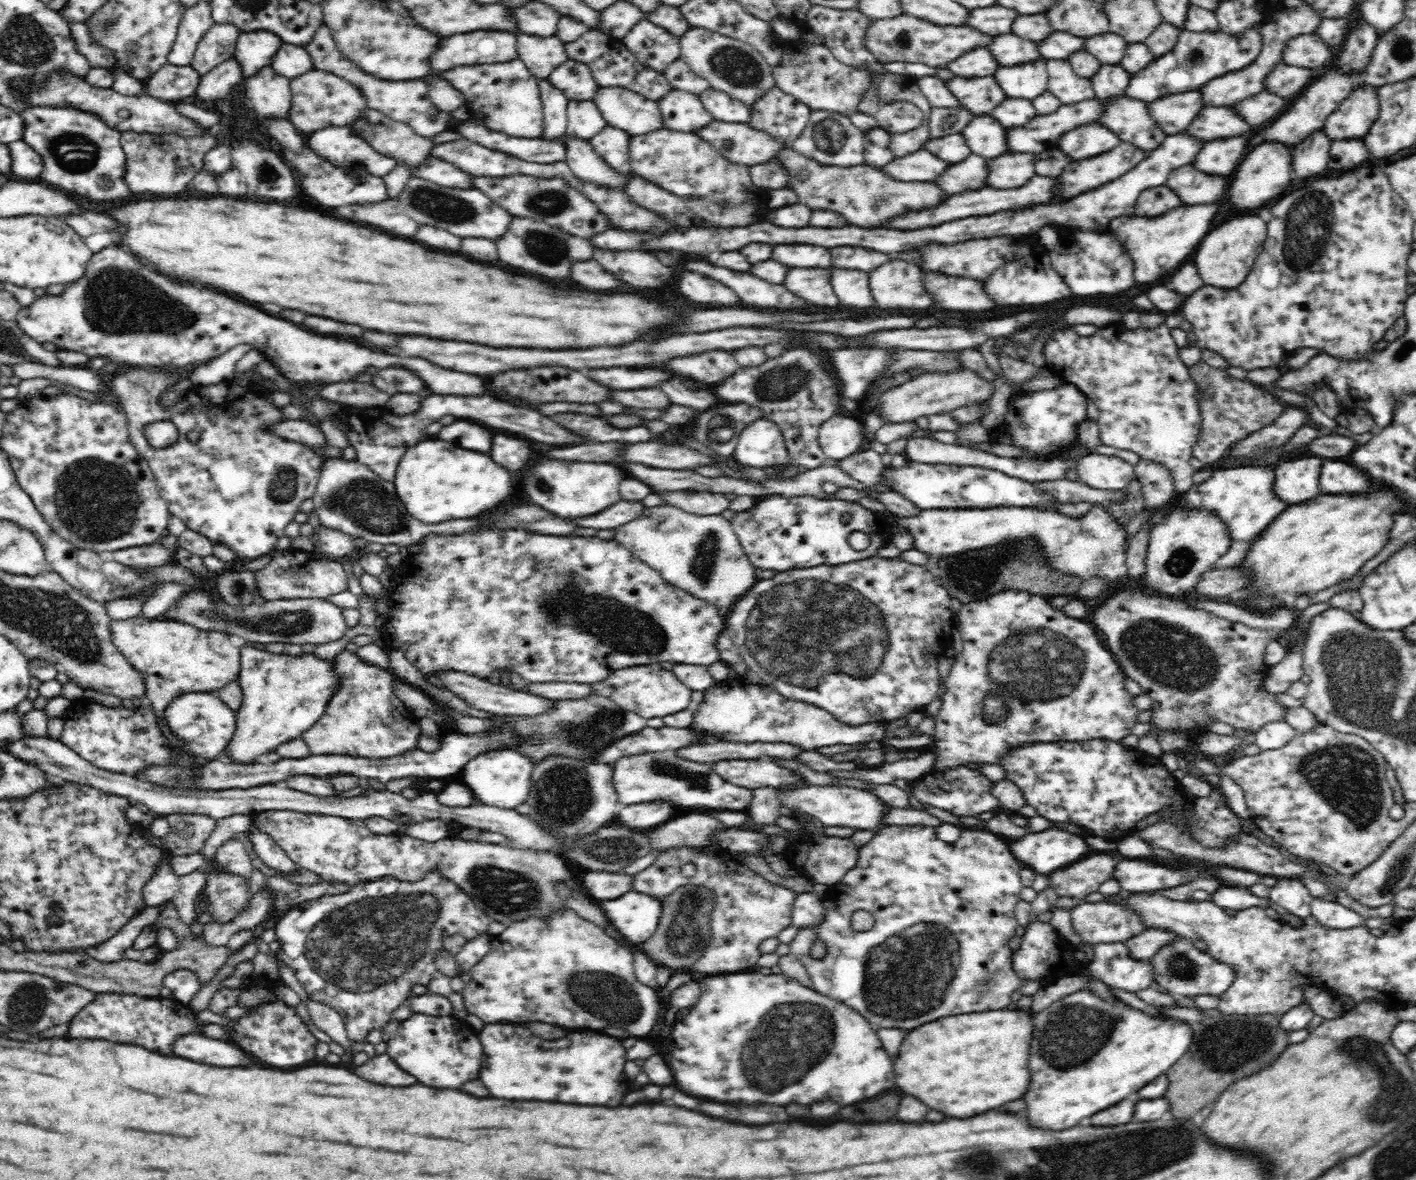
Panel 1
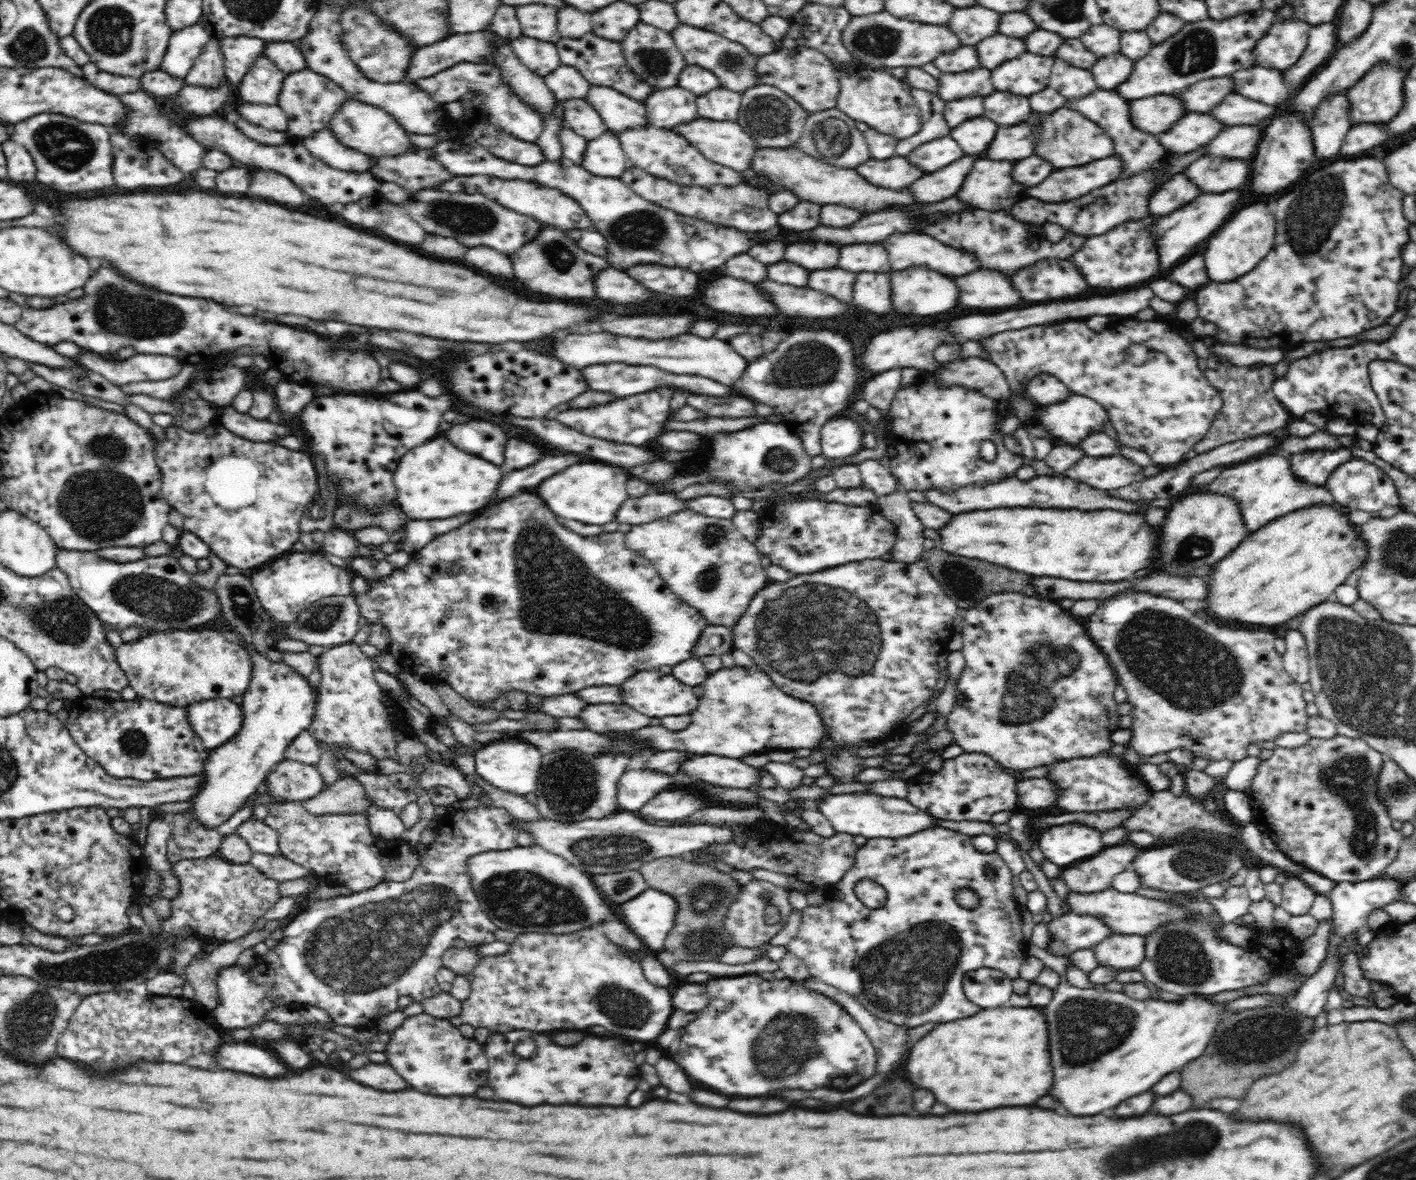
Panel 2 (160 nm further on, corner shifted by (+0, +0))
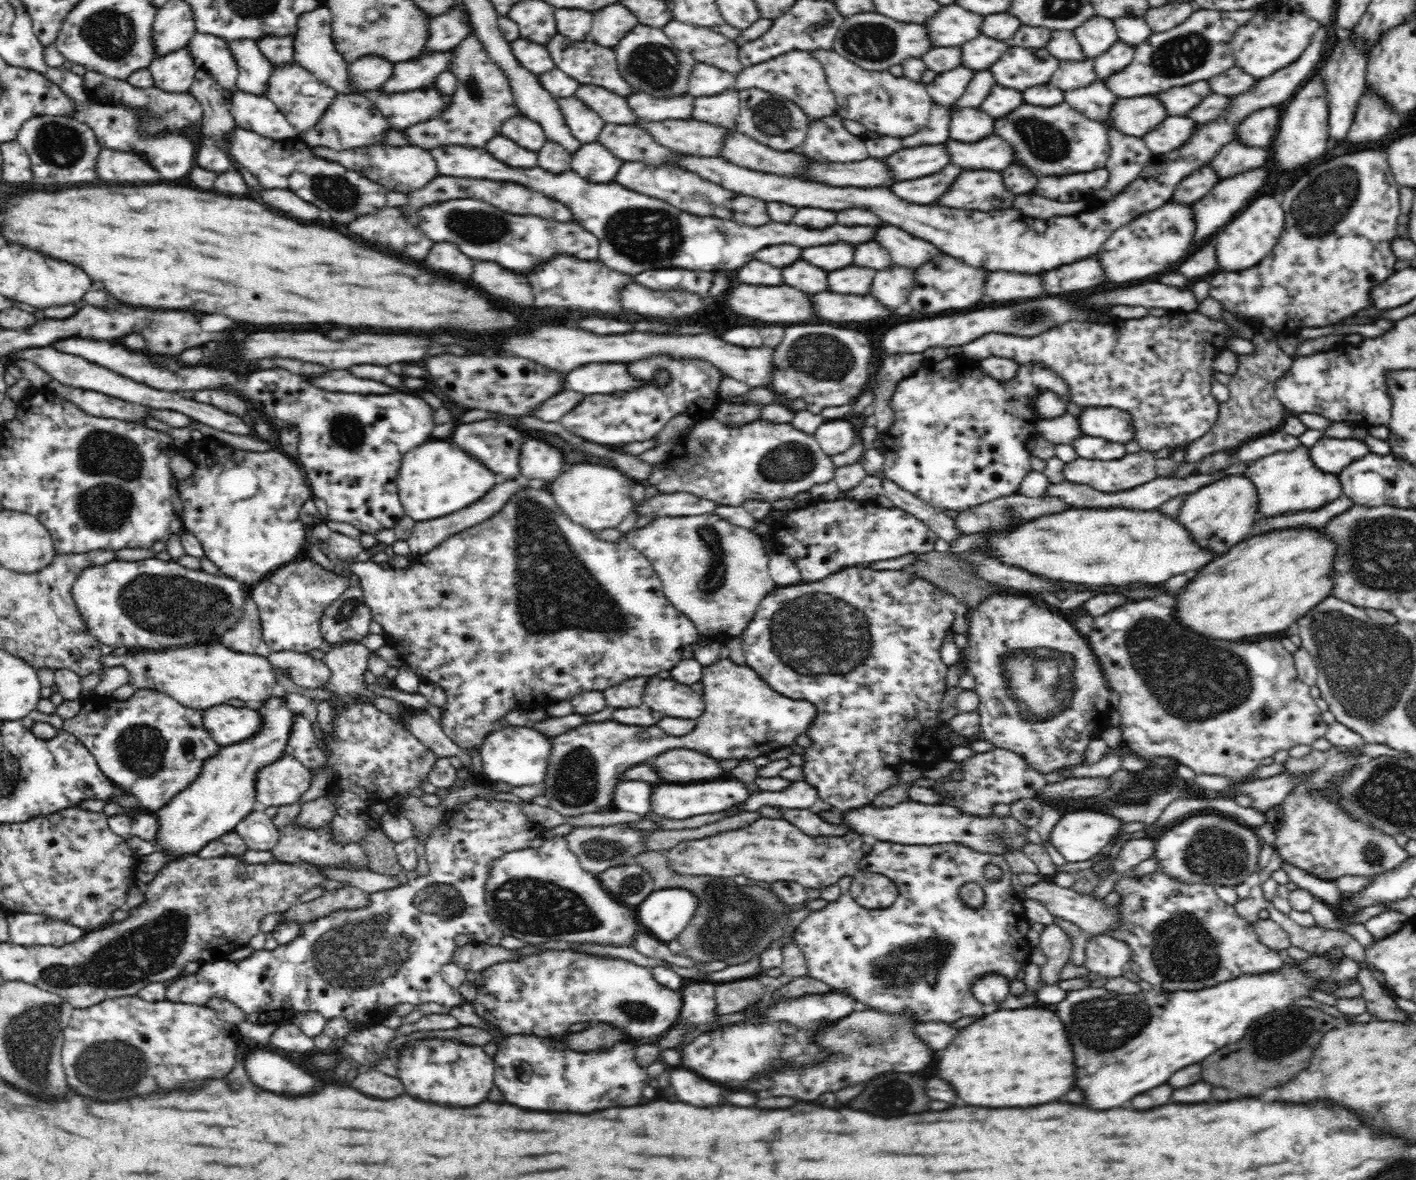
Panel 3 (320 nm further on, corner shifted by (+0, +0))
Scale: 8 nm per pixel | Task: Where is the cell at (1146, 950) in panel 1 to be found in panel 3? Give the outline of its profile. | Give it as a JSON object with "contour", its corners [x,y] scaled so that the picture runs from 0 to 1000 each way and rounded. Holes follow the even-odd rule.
{"contour":[[[780,792],[773,792],[768,798],[764,819],[778,829],[792,828],[798,808],[799,806],[794,798]]]}

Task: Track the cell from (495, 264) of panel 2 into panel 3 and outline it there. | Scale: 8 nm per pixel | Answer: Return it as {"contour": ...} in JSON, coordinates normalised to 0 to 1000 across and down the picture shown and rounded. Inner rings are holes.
{"contour":[[[336,222],[333,237],[343,244],[342,247],[347,253],[359,258],[367,258],[367,259],[376,259],[377,249],[376,242],[373,241],[371,234],[363,232],[360,229],[356,229],[350,222]]]}

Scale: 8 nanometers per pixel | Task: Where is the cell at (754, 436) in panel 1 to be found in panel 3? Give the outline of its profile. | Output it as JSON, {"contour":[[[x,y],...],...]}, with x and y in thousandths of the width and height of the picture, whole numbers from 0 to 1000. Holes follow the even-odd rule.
{"contour":[[[499,354],[491,358],[486,367],[480,369],[470,390],[461,394],[460,401],[456,410],[463,412],[465,419],[487,418],[499,422],[509,429],[525,429],[527,424],[542,426],[559,423],[566,417],[571,417],[575,412],[586,408],[590,403],[588,388],[583,386],[575,369],[571,369],[559,359],[550,359],[535,355],[520,363],[508,359],[507,355]]]}

